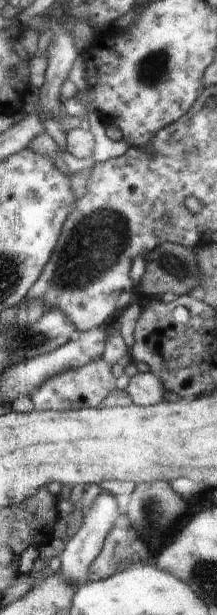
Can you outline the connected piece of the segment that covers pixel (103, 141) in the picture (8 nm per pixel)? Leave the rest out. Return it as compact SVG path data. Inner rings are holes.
M97 111L88 112L87 116L91 125L89 131L94 135L94 154L91 157L96 163L122 156L131 147L130 142L124 139L118 141L107 136L104 130L105 124Z

